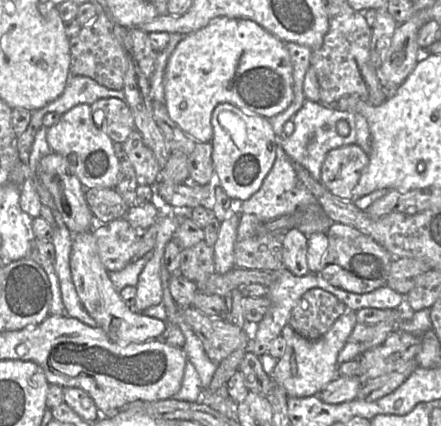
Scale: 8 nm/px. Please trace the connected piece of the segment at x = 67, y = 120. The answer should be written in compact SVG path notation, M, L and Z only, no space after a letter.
M78 104L61 115L59 121L47 128L46 138L51 150L65 157L78 177L84 190L92 188L115 188L120 172L115 155L114 142L93 121L88 104Z

